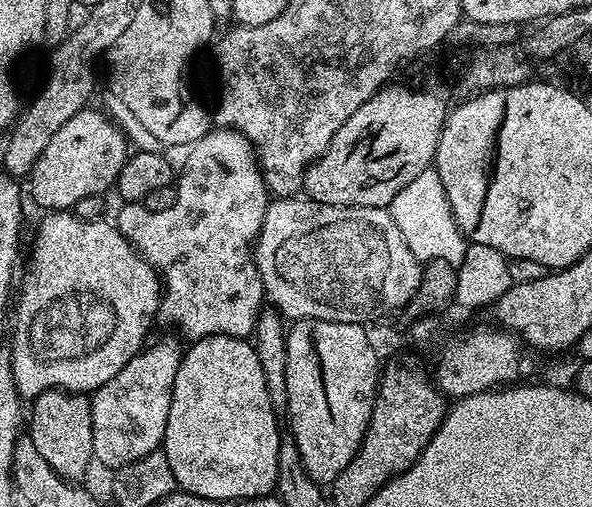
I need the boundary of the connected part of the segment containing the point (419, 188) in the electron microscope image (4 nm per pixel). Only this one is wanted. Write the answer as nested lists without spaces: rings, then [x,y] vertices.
[[[433,167],[422,169],[412,181],[401,187],[401,191],[397,191],[389,206],[389,212],[393,223],[397,223],[397,231],[401,231],[405,243],[409,243],[409,251],[413,251],[413,255],[417,255],[421,263],[445,259],[445,263],[459,266],[465,259],[469,242],[457,227],[455,216],[449,207],[449,199]]]

